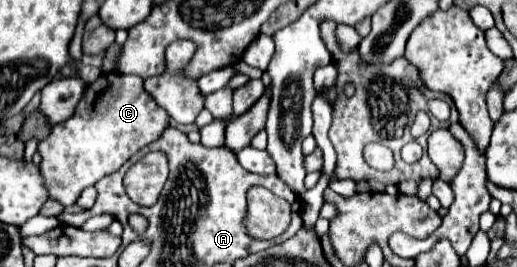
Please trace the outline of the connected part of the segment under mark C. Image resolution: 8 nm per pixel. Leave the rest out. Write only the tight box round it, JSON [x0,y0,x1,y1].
[38,73,170,205]

